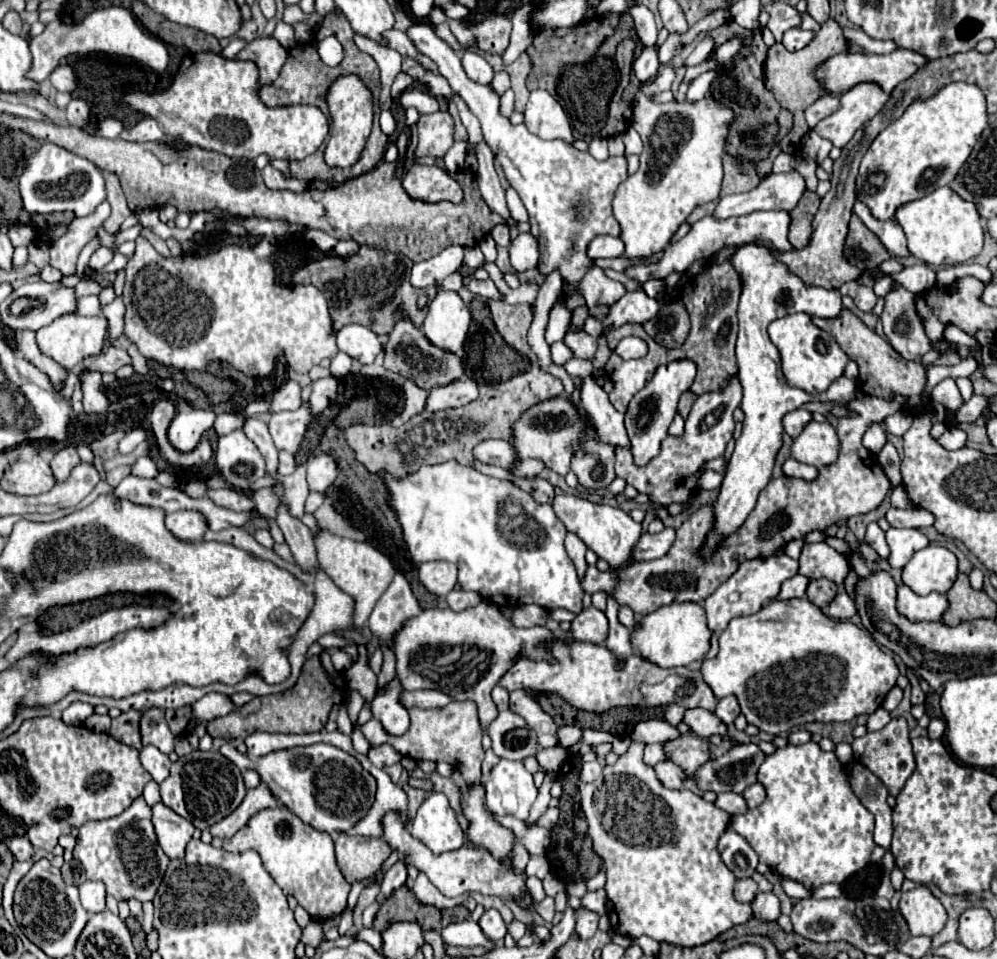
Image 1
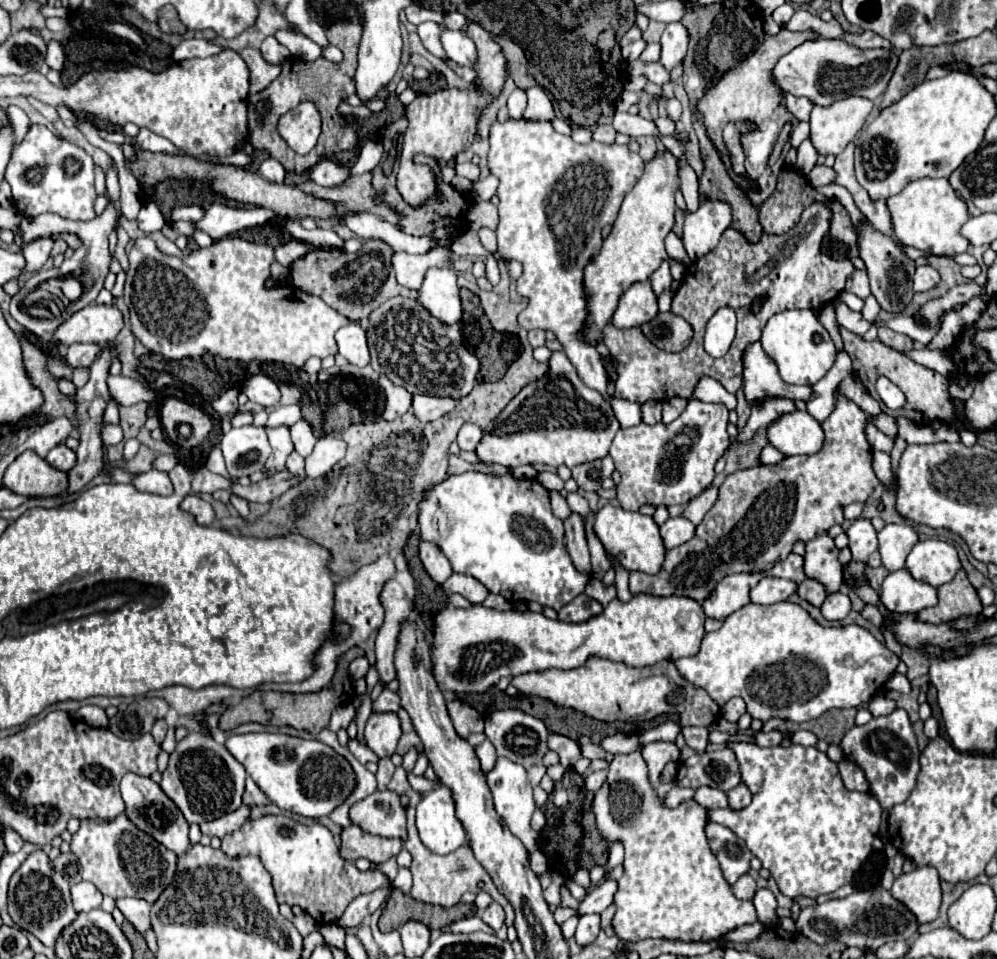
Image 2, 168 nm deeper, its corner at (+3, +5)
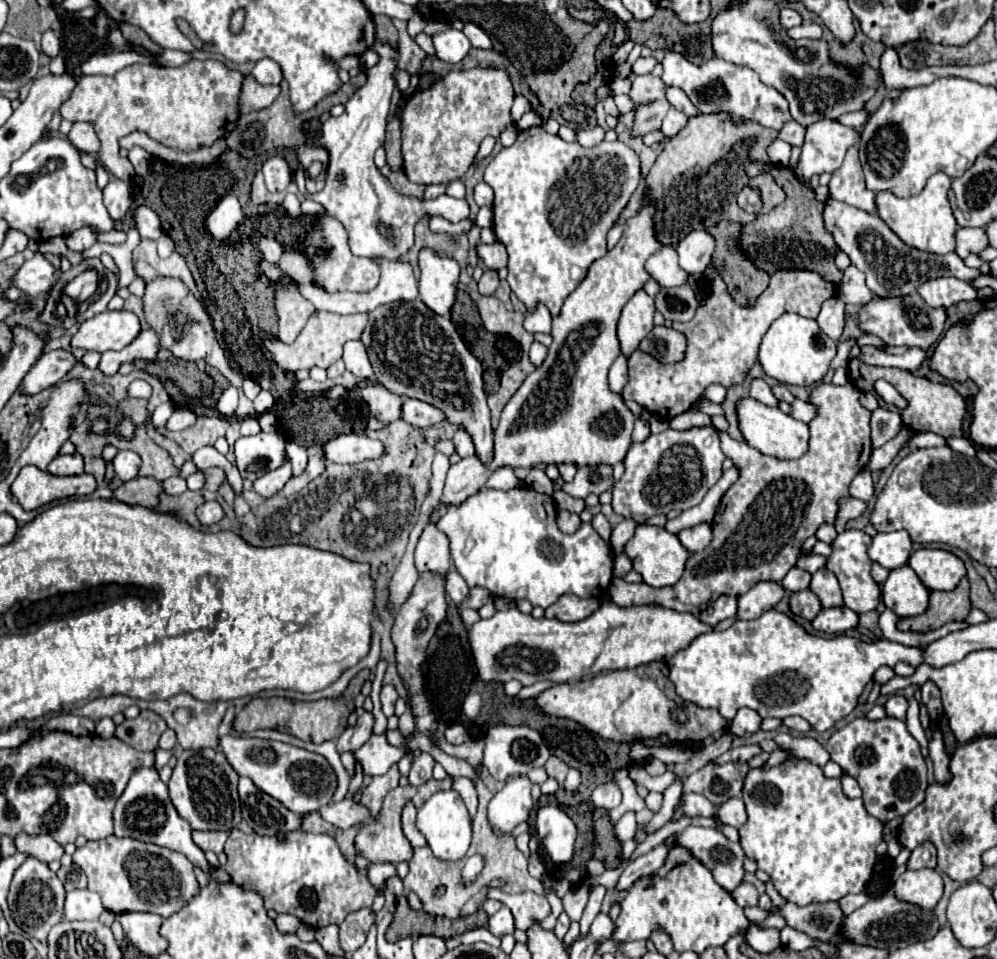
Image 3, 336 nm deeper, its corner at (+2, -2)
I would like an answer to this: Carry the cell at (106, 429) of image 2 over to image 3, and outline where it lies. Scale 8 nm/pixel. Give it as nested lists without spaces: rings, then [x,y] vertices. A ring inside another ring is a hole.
[[[119,451],[117,457],[113,459],[113,467],[115,467],[115,473],[121,481],[131,481],[139,473],[141,457],[133,451]]]

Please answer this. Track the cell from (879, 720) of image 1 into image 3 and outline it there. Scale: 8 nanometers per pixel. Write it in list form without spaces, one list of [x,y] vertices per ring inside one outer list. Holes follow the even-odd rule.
[[[891,695],[885,703],[887,715],[895,717],[895,719],[901,719],[901,721],[907,719],[907,707],[909,707],[909,701],[903,695]]]

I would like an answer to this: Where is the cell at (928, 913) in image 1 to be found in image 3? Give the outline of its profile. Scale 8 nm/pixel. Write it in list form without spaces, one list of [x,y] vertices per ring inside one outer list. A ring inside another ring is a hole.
[[[937,869],[903,871],[895,881],[895,893],[901,901],[919,905],[923,909],[933,909],[943,895],[943,879]]]

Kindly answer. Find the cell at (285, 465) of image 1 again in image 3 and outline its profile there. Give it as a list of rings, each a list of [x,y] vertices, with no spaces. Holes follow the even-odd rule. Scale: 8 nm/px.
[[[289,441],[287,443],[287,455],[289,455],[289,461],[293,465],[293,475],[301,475],[307,467],[307,449]]]

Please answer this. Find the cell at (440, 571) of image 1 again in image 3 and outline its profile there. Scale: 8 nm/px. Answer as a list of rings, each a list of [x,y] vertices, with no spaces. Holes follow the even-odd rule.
[[[429,523],[415,549],[415,567],[419,573],[423,571],[437,571],[445,573],[451,567],[451,553],[449,553],[449,539],[443,531],[437,529],[435,523]]]

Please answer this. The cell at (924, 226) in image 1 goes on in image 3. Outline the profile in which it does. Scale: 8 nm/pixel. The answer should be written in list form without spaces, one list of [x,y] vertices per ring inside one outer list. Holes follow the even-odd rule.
[[[937,173],[929,177],[921,193],[913,197],[897,197],[889,191],[879,191],[875,195],[875,205],[877,205],[877,215],[895,231],[903,243],[909,247],[927,251],[927,253],[951,253],[955,249],[955,231],[957,231],[957,221],[953,217],[947,191],[949,191],[951,179],[945,173]]]

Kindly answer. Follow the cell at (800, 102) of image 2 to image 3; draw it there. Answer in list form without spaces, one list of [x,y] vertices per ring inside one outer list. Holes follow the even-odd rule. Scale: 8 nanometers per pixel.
[[[669,51],[663,59],[663,69],[665,71],[661,79],[671,87],[683,89],[685,95],[701,113],[725,113],[733,119],[733,123],[755,121],[755,123],[761,123],[763,127],[771,127],[777,131],[787,121],[791,121],[787,99],[777,89],[761,83],[759,75],[749,67],[727,63],[727,75],[705,75],[703,65],[689,63],[683,55]]]

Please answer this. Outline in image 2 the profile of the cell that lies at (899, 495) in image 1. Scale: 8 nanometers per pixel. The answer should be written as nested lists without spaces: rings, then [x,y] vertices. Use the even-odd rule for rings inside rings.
[[[874,452],[874,472],[878,476],[878,480],[888,488],[888,490],[896,490],[896,474],[890,466],[890,456],[886,452]]]

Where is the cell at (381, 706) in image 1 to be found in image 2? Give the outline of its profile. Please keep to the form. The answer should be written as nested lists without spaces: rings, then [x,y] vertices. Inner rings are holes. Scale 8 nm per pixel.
[[[372,712],[366,724],[366,744],[380,758],[392,756],[402,736],[400,718],[394,712]]]

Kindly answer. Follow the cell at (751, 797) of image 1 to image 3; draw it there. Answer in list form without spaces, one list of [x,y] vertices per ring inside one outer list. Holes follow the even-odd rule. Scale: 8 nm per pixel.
[[[729,799],[719,807],[719,821],[723,825],[731,825],[731,827],[741,827],[747,821],[747,811],[745,811],[745,803],[743,799]]]

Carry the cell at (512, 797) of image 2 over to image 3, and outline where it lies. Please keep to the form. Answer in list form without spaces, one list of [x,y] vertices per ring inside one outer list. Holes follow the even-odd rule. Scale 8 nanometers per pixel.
[[[527,777],[511,779],[491,799],[489,811],[487,811],[487,821],[495,829],[509,833],[513,827],[517,827],[519,823],[525,823],[529,819],[531,807],[533,807],[531,781]]]

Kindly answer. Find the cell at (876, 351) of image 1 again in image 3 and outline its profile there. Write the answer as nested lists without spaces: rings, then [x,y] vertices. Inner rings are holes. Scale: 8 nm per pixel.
[[[851,359],[849,361],[849,375],[851,375],[851,383],[867,393],[875,395],[875,381],[877,379],[885,379],[889,381],[903,399],[907,399],[907,409],[899,409],[899,415],[903,419],[903,425],[913,429],[915,433],[923,433],[923,431],[933,431],[939,433],[943,437],[961,437],[961,425],[965,419],[965,399],[951,387],[951,385],[943,385],[943,383],[931,383],[929,379],[921,379],[911,375],[909,371],[903,369],[891,369],[891,367],[871,367],[865,365],[861,359]]]

